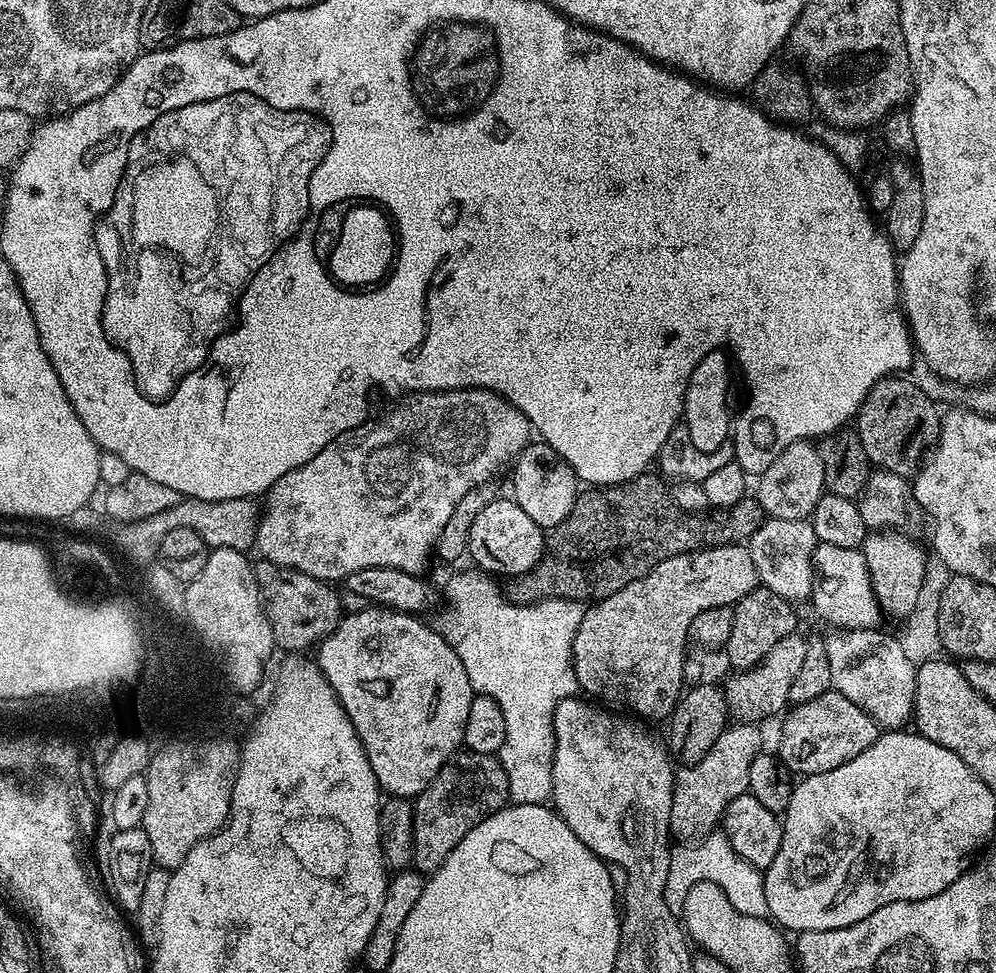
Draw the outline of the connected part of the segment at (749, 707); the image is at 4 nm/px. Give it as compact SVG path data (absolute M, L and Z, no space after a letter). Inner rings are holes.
M800 634L787 636L782 638L782 642L778 642L778 646L774 646L774 650L770 650L770 654L766 654L766 658L762 658L760 664L733 671L733 676L722 684L729 713L737 721L746 724L756 724L761 722L760 720L770 719L771 716L779 717L789 707L790 685L794 683L794 677L798 675L798 669L802 666L802 657L807 645L808 640L800 637Z

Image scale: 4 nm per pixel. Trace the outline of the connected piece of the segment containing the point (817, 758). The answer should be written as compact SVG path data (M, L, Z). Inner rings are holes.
M830 690L818 698L810 698L810 702L795 705L783 720L778 759L789 773L800 772L801 777L822 774L850 762L850 758L858 758L858 754L869 748L878 735L874 718L870 718L870 714L854 706L850 698L838 694L835 690Z

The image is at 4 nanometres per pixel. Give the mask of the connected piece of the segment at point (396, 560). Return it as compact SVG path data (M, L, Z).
M459 388L453 392L414 392L405 395L399 402L393 403L393 406L389 412L384 412L380 417L369 418L364 421L363 424L358 425L354 430L349 432L343 432L338 438L334 438L334 442L330 442L323 448L318 454L314 454L314 458L310 458L310 462L306 462L302 466L298 466L294 470L290 470L290 474L282 474L282 478L278 478L278 482L274 482L274 486L268 489L266 495L262 500L262 511L260 513L260 525L258 526L258 534L256 535L256 542L254 545L255 551L260 551L259 555L265 560L274 562L275 564L281 564L283 568L297 568L302 570L306 574L310 574L314 578L325 582L340 582L344 577L354 574L354 570L366 570L370 566L390 566L394 570L404 570L406 572L413 572L415 574L423 573L424 567L428 564L428 555L433 555L436 547L436 542L439 540L442 530L446 526L446 522L450 522L450 514L454 514L454 506L458 506L458 502L462 502L462 497L466 494L470 494L470 490L474 490L480 484L489 483L493 479L492 475L495 474L499 468L507 469L509 465L515 461L517 455L526 447L528 447L530 441L534 436L534 429L532 423L527 420L522 414L522 410L518 410L510 403L509 400L504 399L496 392L490 392L487 388Z

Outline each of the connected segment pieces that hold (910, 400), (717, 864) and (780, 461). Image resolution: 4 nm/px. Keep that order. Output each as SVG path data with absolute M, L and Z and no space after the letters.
M900 374L885 376L872 387L870 394L866 394L859 412L854 417L854 431L862 442L862 450L866 450L869 465L908 478L921 467L922 460L916 457L920 447L931 449L940 439L942 412L941 409L936 409L935 402L918 385L911 384L910 381L903 380L904 378Z
M721 831L712 832L697 844L673 845L669 856L670 869L666 876L663 898L672 912L678 914L683 911L686 895L689 894L691 887L702 881L712 882L722 889L730 904L748 917L763 917L768 912L763 873L750 866L744 859L738 858L727 836Z
M806 440L787 444L765 472L759 473L758 480L760 485L756 492L754 488L754 498L771 519L808 520L814 506L826 492L819 447Z

